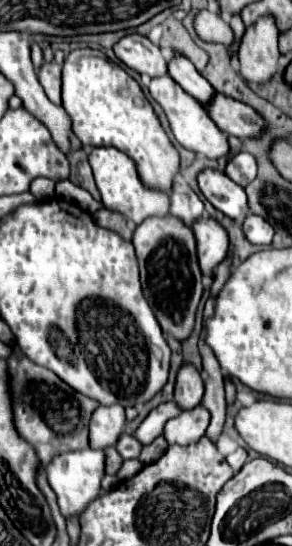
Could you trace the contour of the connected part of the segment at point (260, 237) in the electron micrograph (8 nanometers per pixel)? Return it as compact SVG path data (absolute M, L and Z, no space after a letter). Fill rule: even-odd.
M246 215L246 219L244 219L244 235L254 245L270 245L274 229L266 219L262 219L258 215Z

